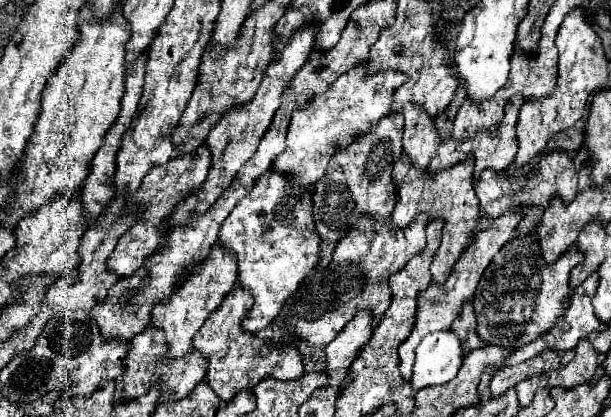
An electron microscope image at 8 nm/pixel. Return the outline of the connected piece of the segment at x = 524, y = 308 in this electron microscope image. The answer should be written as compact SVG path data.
M534 235L508 241L486 267L474 293L472 305L478 321L478 337L490 345L518 349L544 335L550 327L554 327L554 323L558 323L562 311L570 305L568 275L578 263L582 263L582 255L576 249L566 251L552 265L546 263Z

